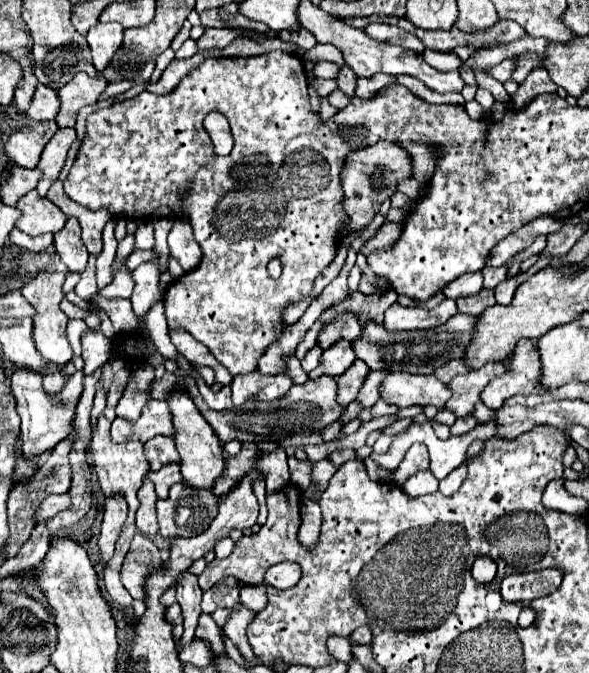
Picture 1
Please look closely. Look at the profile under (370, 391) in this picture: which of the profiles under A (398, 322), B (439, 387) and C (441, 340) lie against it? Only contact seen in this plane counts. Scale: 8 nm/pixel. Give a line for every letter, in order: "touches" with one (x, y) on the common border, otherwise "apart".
A: apart
B: touches (381, 384)
C: touches (380, 369)

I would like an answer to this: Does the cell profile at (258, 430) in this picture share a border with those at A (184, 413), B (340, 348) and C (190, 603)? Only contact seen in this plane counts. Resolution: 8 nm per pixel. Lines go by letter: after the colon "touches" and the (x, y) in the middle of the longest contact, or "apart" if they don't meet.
A: touches (199, 411)
B: touches (324, 374)
C: apart

